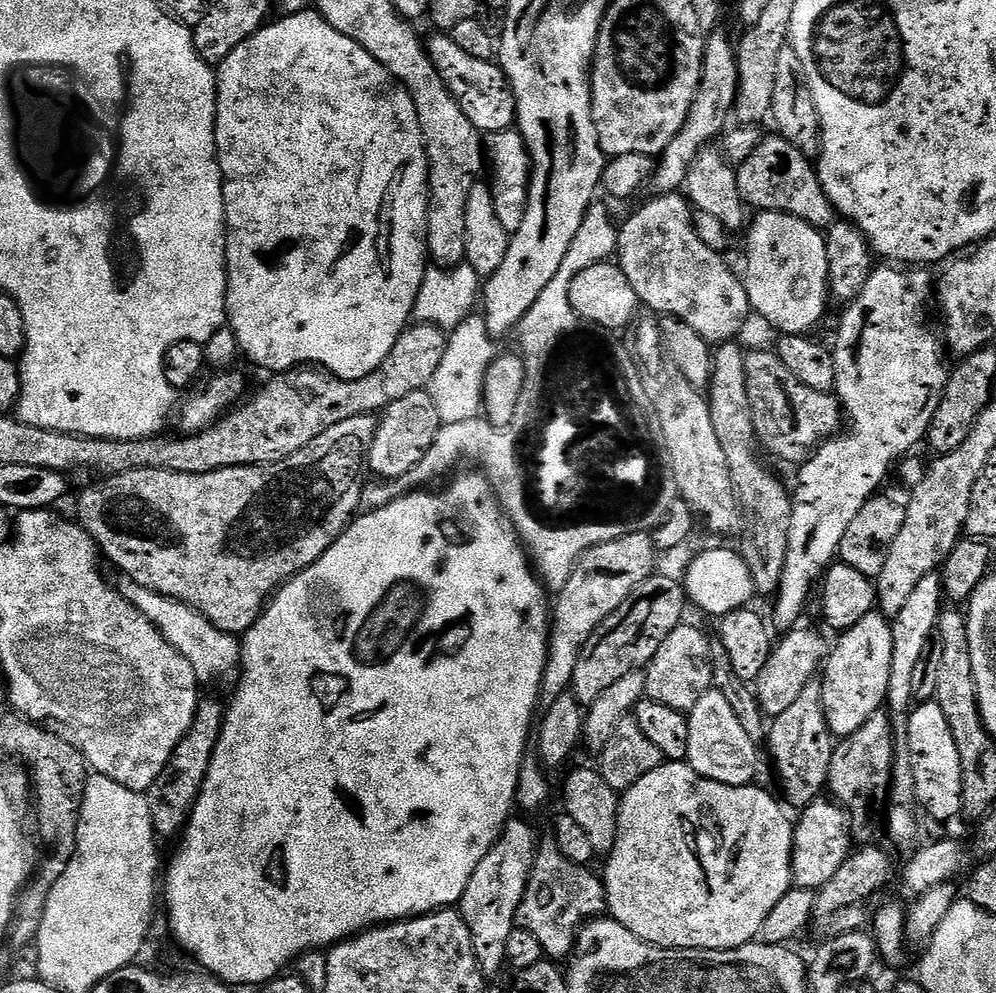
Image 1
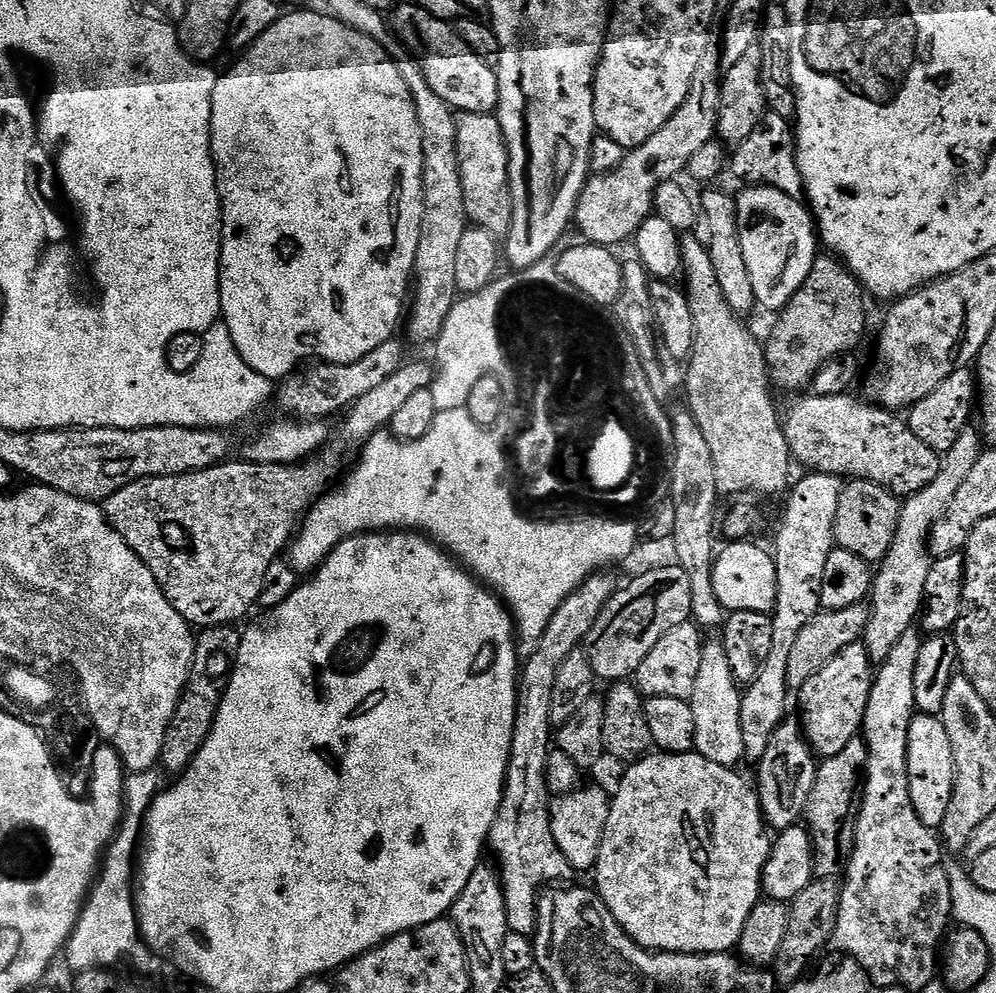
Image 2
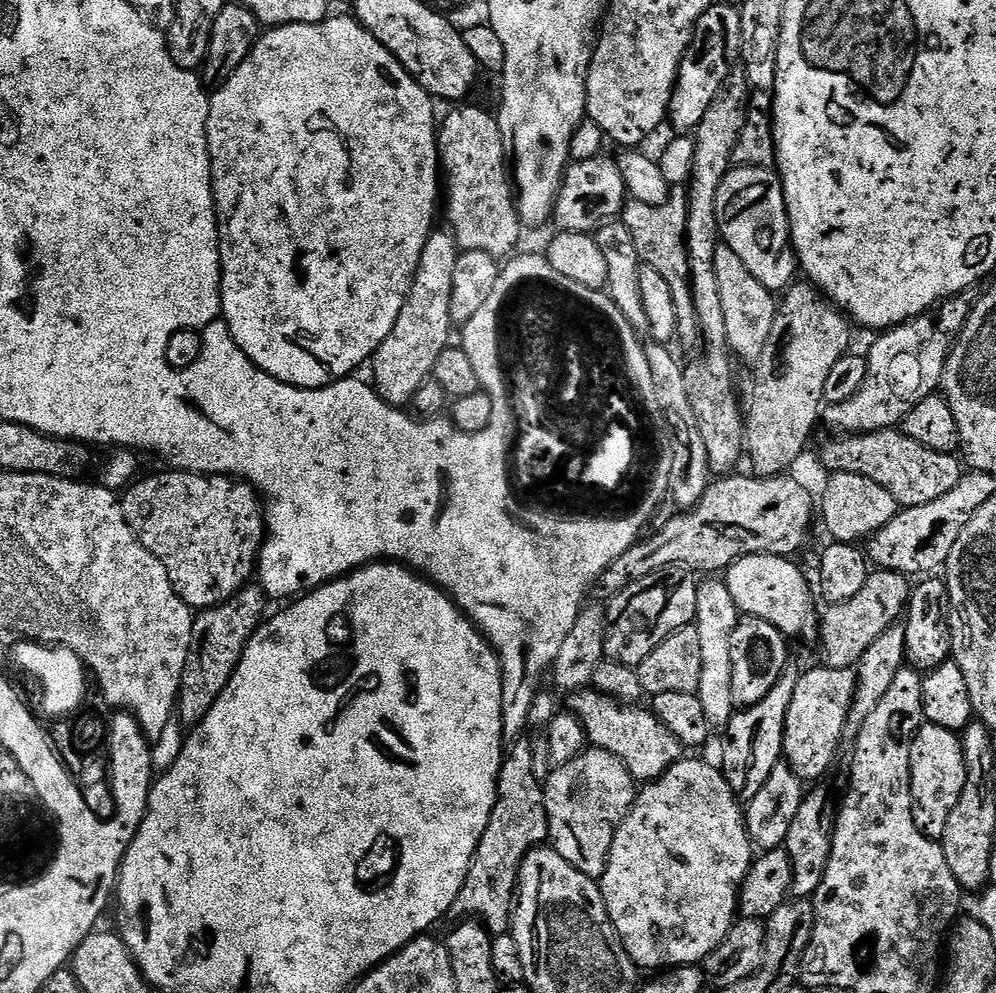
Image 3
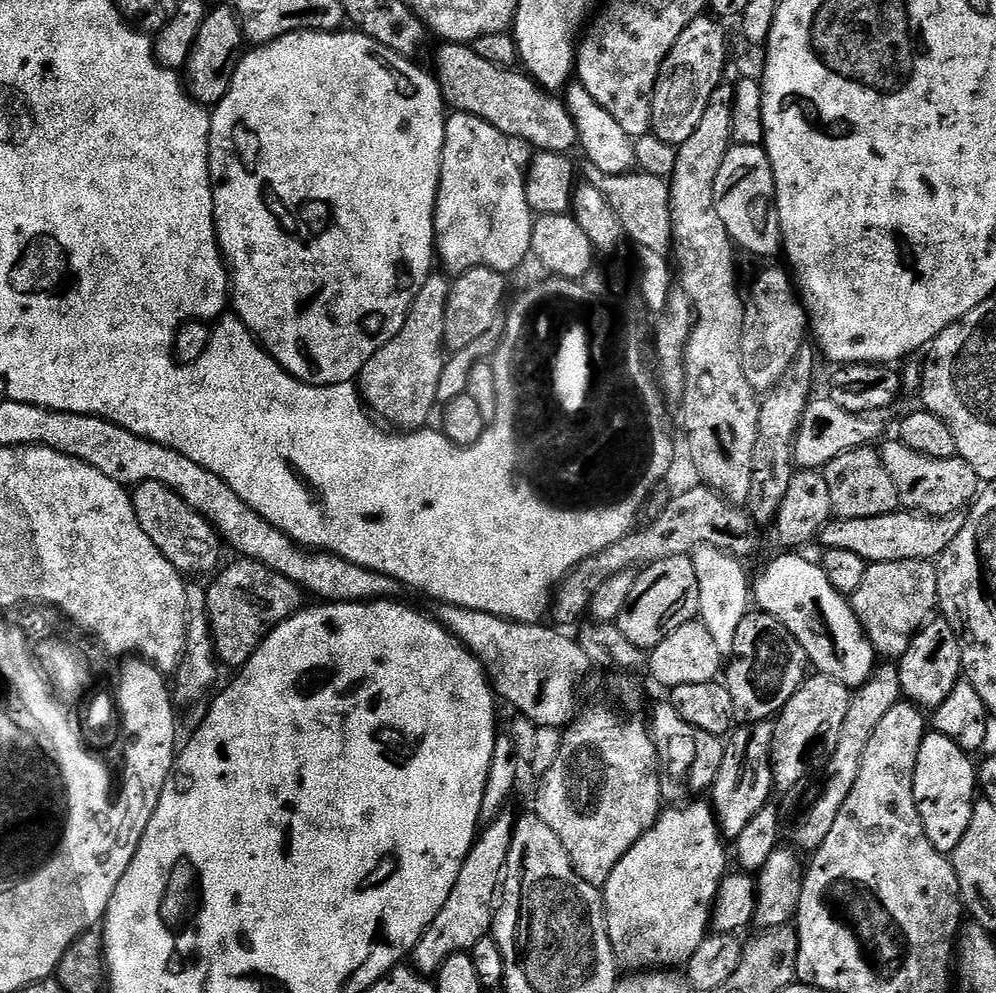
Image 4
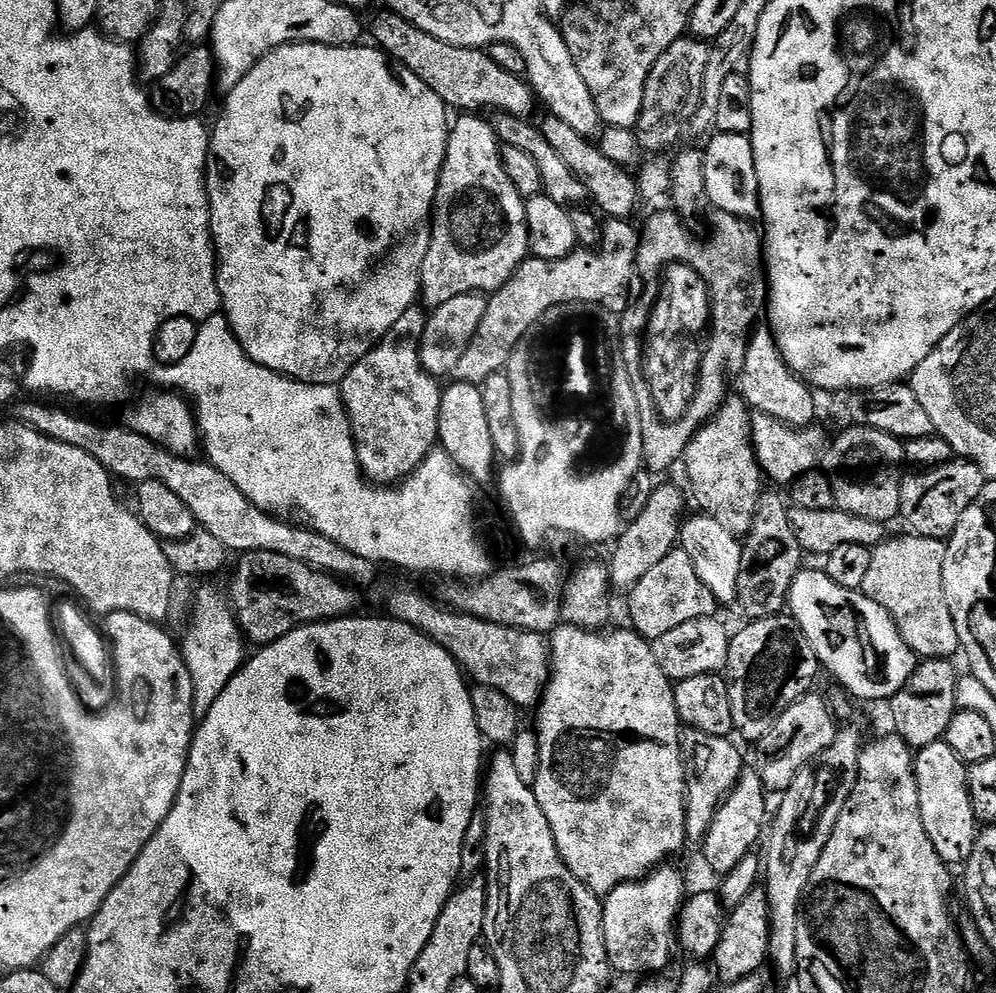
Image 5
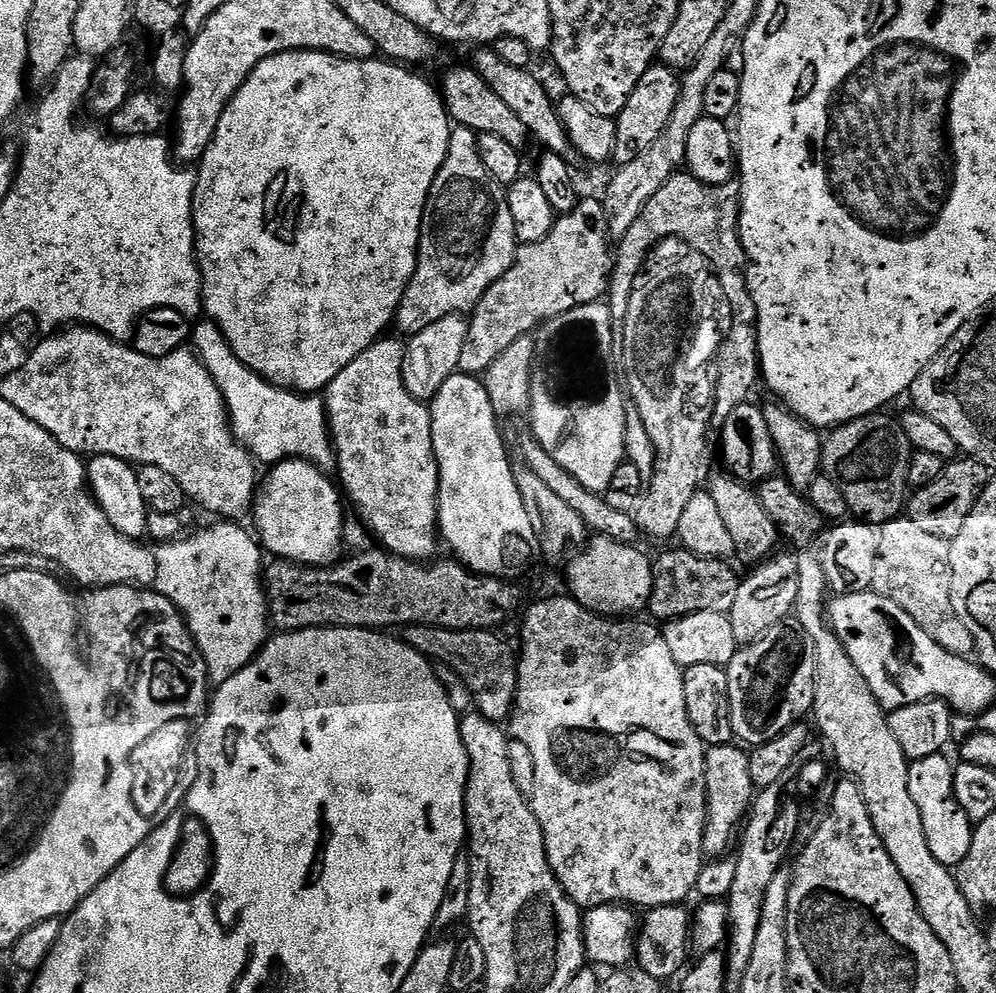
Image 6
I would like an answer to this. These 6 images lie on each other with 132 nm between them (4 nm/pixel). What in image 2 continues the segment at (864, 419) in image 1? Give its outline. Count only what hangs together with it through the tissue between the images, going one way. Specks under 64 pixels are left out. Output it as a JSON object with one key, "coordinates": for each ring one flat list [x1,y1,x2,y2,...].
{"coordinates":[[808,472,798,480,787,493,788,505,784,508,784,521,780,524,780,533,776,536,774,547,776,573,780,583,780,595,776,607,770,613,774,626,774,646,770,650,770,658,758,672,758,678,743,689,740,697,744,760,748,762,758,762,764,757,766,746,770,746,770,738,774,738,774,730,778,730,780,723,789,715,790,653,794,651,794,642,798,642,798,634,802,634,802,626,806,626,806,622,810,622,822,611,822,574,826,571,826,558,830,558,832,549,836,547,834,518,838,518,845,481,839,476,821,472]]}

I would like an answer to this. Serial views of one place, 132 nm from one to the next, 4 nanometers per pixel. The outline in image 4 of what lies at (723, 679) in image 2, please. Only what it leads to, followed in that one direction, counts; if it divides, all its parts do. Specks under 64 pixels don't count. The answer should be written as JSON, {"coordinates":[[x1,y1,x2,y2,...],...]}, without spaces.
{"coordinates":[[697,548,691,553,691,558,694,562,694,574,698,574,698,594,700,595,698,619,706,626,706,630,710,630,710,638,714,638,714,646,720,651,721,657,731,657,734,634,738,634,738,622,742,622,742,618,750,611,750,576,748,580,743,566,740,565,743,563,737,557,723,552,721,548]]}

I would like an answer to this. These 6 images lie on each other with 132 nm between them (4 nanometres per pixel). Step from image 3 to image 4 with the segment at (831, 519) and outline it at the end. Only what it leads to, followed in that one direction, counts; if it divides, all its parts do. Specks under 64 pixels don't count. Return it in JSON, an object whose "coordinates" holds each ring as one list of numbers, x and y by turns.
{"coordinates":[[875,447,855,448,846,454,838,454,838,458,830,461,822,471,826,478,826,486,830,486,833,513,839,518,878,518,882,514,890,514,901,507,898,490,894,490,894,482,890,474,886,474,886,466]]}

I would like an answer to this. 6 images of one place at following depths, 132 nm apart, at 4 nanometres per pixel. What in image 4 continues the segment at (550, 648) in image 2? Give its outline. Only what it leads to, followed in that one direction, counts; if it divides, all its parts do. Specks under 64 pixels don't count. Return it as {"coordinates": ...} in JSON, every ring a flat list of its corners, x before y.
{"coordinates":[[511,811,501,812,494,822,483,825,482,831,472,843,472,849,466,854,466,862,458,874,458,882,454,882,454,890,450,890,450,898,442,910,438,910,438,918,430,922,426,934,418,942,412,952,410,964,421,976,435,977,436,973,450,958,459,952,471,953,474,942,482,942,492,932,494,905,498,900,498,889,502,884,504,867,516,816]]}

